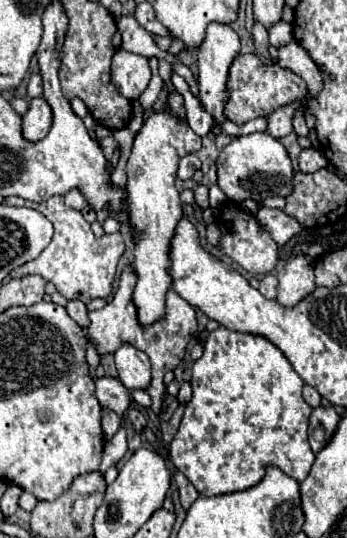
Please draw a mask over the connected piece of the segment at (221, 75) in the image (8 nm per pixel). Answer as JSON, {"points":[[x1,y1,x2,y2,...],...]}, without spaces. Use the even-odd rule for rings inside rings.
{"points":[[220,22,208,24,206,38,198,46,198,70,200,70,198,84,200,84,200,100,204,104,204,110,210,112,214,116,214,120,216,120,214,134,220,134,220,124,226,120,222,110,224,110,224,102,226,102,228,68,230,68,230,64,232,64,232,60,236,58,238,52,240,52,240,38,228,24,220,24]]}

